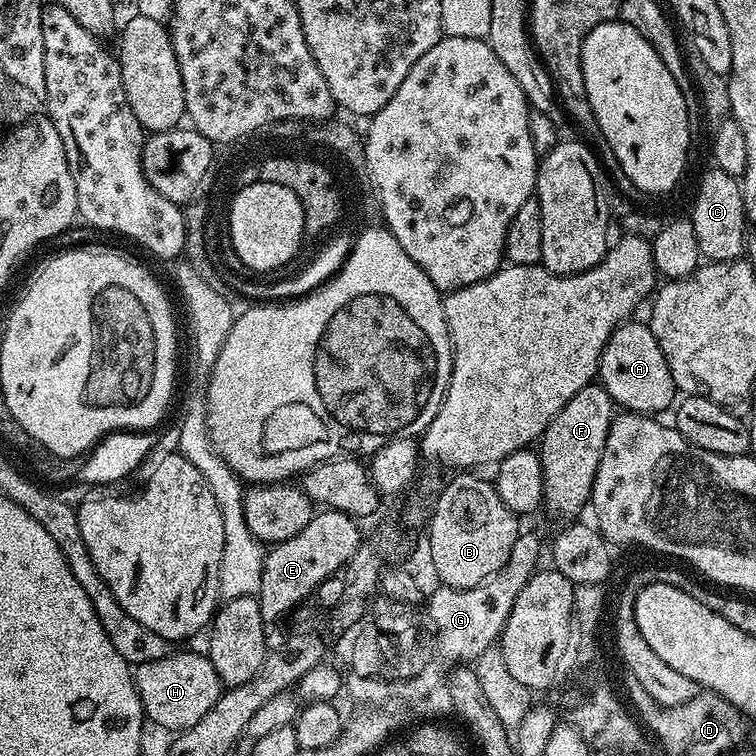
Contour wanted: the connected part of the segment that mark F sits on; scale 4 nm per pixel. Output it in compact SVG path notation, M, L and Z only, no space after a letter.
M600 383L586 385L550 422L544 435L538 441L538 451L542 462L544 479L545 509L552 512L565 512L568 518L576 518L592 499L594 478L598 474L598 462L606 446L608 431L614 419L614 405L610 394Z

